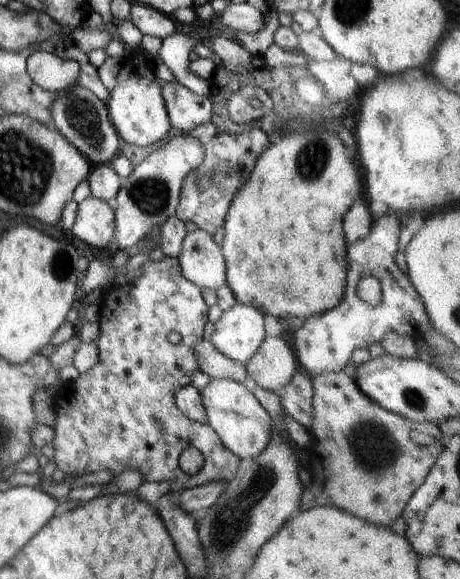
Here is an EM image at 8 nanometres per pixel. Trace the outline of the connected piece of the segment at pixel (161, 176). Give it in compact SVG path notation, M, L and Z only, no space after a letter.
M180 134L152 152L141 164L134 165L133 172L116 194L113 249L126 250L155 235L157 229L175 215L186 176L197 170L204 158L203 145L188 134Z

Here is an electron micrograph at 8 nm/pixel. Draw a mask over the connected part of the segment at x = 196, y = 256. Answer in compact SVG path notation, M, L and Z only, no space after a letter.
M197 229L187 234L177 260L182 275L200 289L217 290L227 284L221 248L204 230Z

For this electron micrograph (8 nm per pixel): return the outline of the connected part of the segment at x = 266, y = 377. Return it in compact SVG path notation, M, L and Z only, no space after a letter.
M266 336L256 355L245 365L249 381L270 391L286 387L299 370L295 350L283 336Z

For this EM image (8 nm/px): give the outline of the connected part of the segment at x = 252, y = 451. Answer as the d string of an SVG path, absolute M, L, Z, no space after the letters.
M211 379L208 386L202 390L201 398L207 415L207 424L216 432L228 451L240 461L257 458L268 447L273 436L272 418L244 384Z

